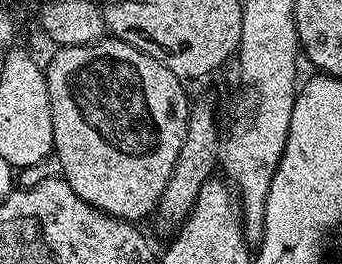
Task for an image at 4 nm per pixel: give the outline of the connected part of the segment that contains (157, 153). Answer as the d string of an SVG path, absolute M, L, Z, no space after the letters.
M102 39L88 45L64 45L54 50L51 62L46 62L47 86L49 87L49 107L53 115L53 143L55 144L53 156L61 161L63 180L85 199L94 209L108 213L110 217L119 217L123 221L139 223L142 217L147 217L156 212L161 195L169 183L169 175L173 175L173 163L177 163L177 155L181 155L181 143L185 143L185 131L187 130L187 114L189 112L189 100L183 90L184 82L169 67L165 67L157 59L145 55L137 47L118 39Z

